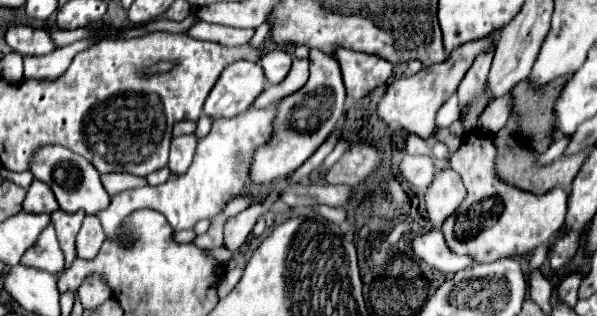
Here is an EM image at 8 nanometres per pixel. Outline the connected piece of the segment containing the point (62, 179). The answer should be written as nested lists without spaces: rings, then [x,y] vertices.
[[[43,146],[43,148],[39,148],[29,162],[29,170],[33,172],[33,176],[37,180],[45,182],[53,190],[61,210],[65,210],[65,212],[85,210],[87,214],[95,214],[95,212],[109,206],[111,198],[109,198],[109,194],[105,192],[105,188],[99,180],[99,172],[83,156],[77,156],[75,152],[71,152],[63,146]]]

